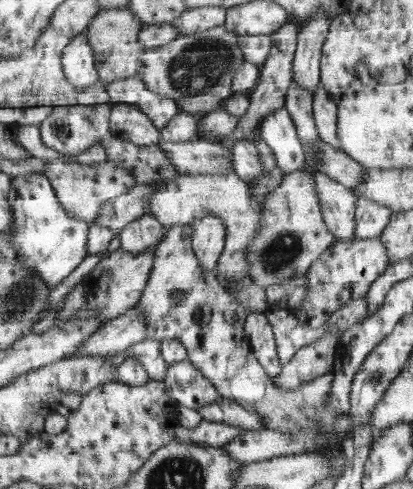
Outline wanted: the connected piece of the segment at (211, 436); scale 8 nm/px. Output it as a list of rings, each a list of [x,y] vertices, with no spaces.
[[[202,418],[201,422],[193,430],[181,425],[175,427],[175,437],[182,442],[193,442],[202,446],[222,447],[231,443],[235,437],[241,438],[244,429],[241,426],[217,423]]]

